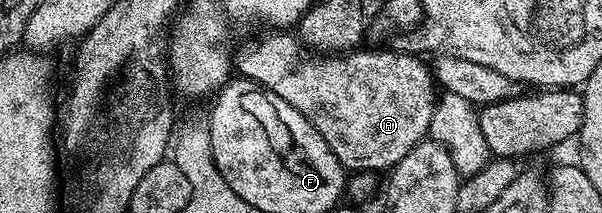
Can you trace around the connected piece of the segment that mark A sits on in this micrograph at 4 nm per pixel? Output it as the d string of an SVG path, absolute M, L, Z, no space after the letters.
M272 29L267 33L235 56L235 70L294 105L322 133L334 157L349 172L387 172L414 145L424 142L436 108L438 87L423 58L399 49L357 49L321 57L287 30Z

